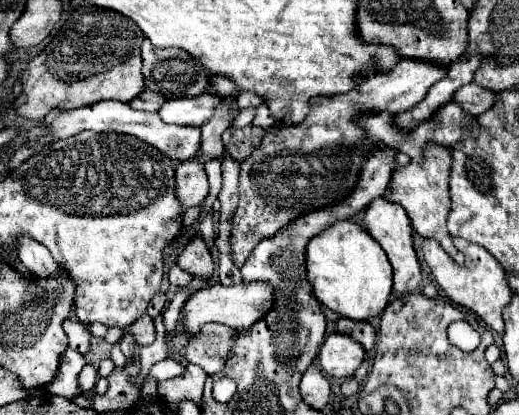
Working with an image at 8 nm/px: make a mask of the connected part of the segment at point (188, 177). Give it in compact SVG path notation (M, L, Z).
M184 161L176 167L176 199L182 211L200 205L208 195L208 179L202 163Z

